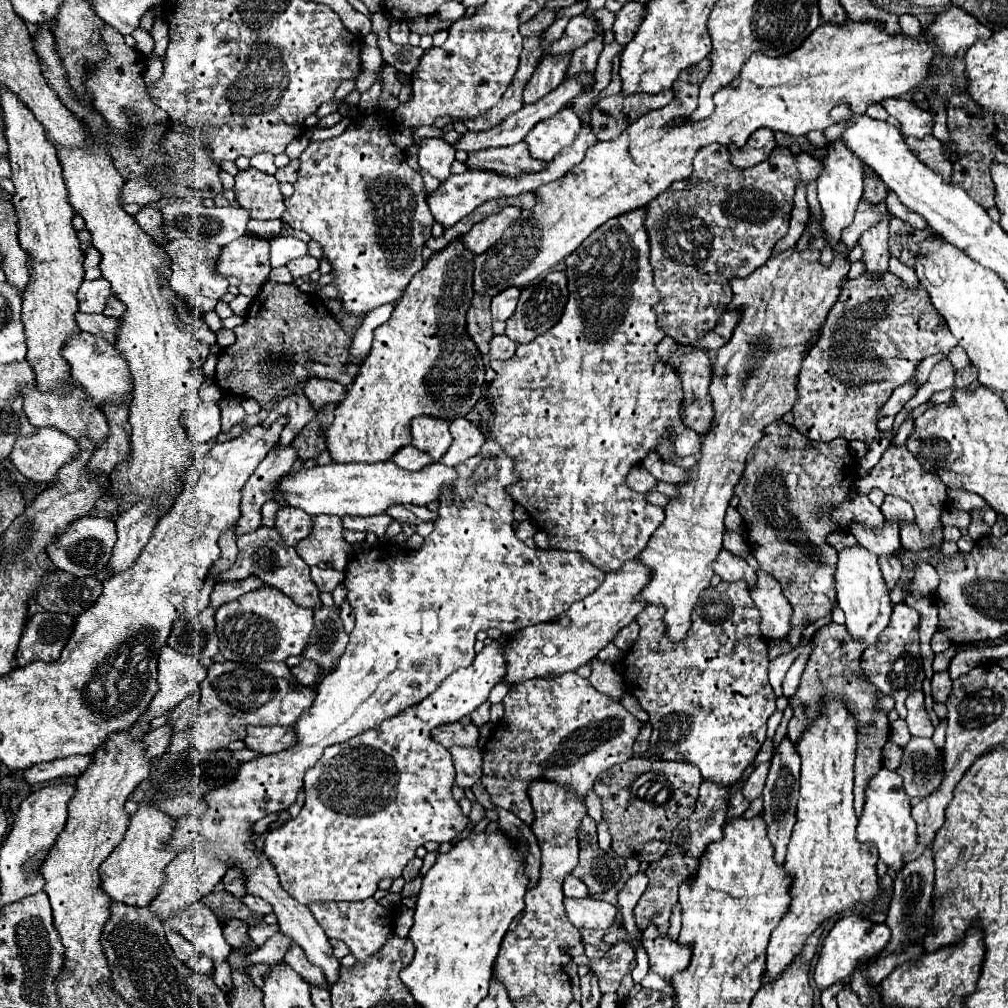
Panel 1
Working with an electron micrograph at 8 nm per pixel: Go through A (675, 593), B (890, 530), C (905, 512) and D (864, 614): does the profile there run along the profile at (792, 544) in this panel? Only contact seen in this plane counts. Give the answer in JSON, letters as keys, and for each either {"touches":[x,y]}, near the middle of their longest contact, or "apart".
{"A":{"touches":[749,454]},"B":{"touches":[864,525]},"C":{"touches":[881,512]},"D":{"touches":[834,577]}}

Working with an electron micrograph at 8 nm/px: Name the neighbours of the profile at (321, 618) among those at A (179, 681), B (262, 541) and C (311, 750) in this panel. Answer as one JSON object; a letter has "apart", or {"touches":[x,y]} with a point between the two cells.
{"A":"apart","B":{"touches":[319,601]},"C":{"touches":[340,657]}}

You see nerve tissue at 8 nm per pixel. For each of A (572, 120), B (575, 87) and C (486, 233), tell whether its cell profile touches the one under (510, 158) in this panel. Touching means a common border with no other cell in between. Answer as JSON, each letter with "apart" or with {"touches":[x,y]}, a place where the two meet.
{"A":{"touches":[530,152]},"B":{"touches":[495,147]},"C":"apart"}

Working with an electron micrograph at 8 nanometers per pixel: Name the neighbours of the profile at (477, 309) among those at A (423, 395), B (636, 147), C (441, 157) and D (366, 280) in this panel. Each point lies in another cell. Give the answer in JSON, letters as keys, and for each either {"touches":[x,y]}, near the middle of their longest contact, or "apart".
{"A":{"touches":[466,329]},"B":{"touches":[483,294]},"C":"apart","D":"apart"}

